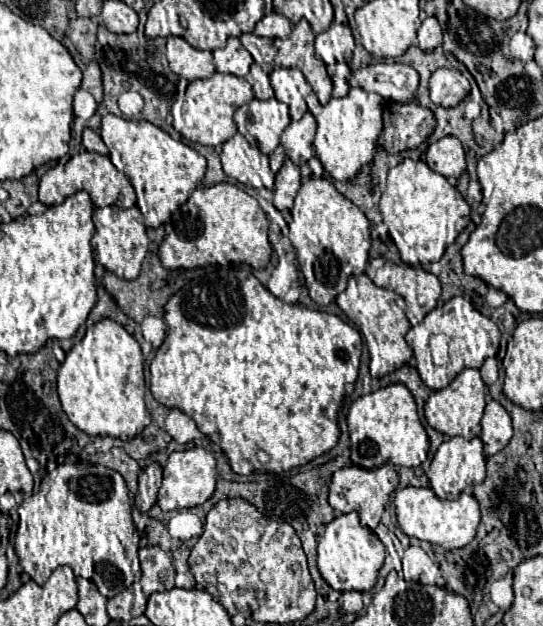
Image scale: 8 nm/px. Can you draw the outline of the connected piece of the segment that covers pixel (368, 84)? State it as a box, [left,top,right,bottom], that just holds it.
[350,63,418,103]

